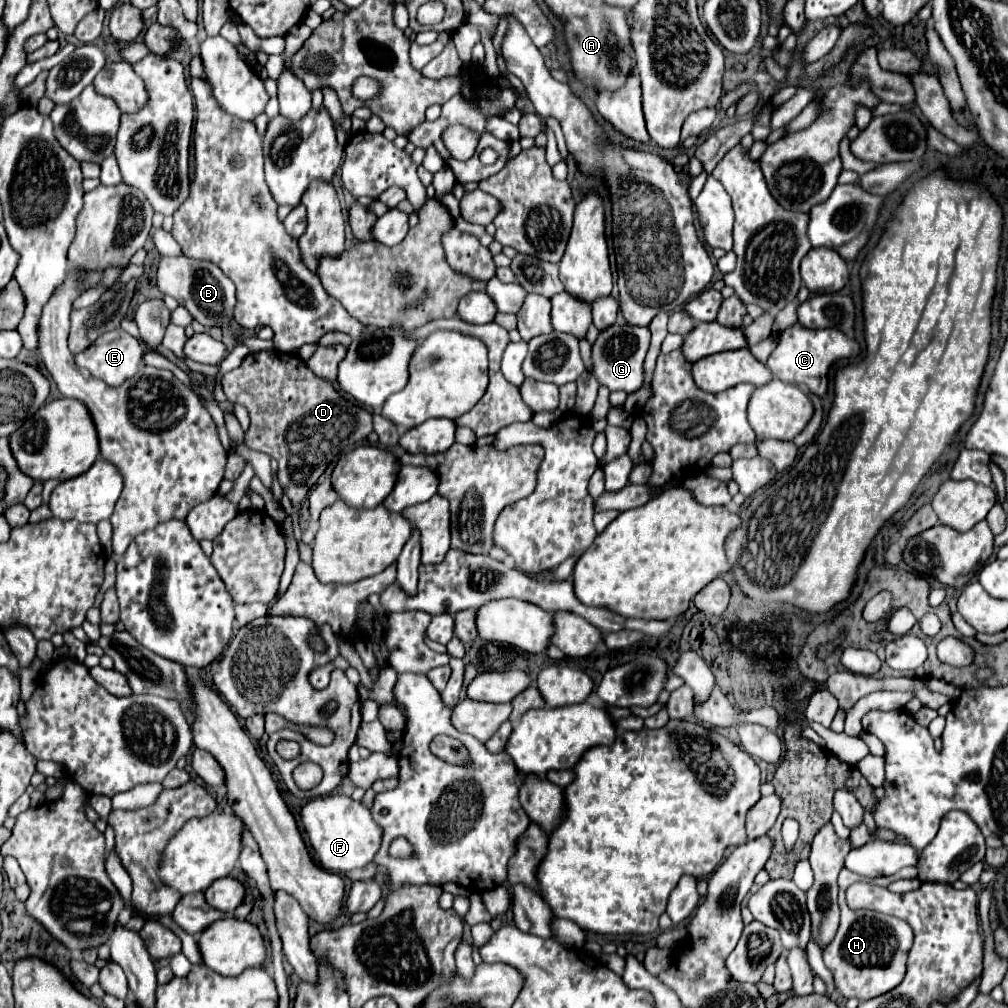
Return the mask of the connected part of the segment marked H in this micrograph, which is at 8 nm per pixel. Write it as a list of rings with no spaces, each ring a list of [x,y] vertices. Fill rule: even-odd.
[[[843,869],[839,875],[839,907],[841,925],[833,941],[823,949],[823,961],[833,973],[835,989],[843,997],[857,997],[859,1001],[873,999],[897,987],[905,977],[907,953],[913,945],[913,931],[909,925],[897,917],[881,915],[875,911],[853,911],[845,903],[845,891],[851,883],[863,881],[861,875]]]

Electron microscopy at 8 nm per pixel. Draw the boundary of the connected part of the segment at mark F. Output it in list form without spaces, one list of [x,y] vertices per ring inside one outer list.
[[[325,795],[311,799],[301,811],[301,823],[321,867],[339,875],[369,865],[381,847],[383,829],[373,821],[371,811],[345,795]]]

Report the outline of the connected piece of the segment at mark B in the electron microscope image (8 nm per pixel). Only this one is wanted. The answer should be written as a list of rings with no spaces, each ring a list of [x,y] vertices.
[[[185,255],[181,257],[161,257],[159,269],[157,269],[157,287],[163,295],[171,295],[183,305],[195,321],[199,321],[203,327],[229,327],[233,321],[233,309],[235,309],[235,285],[233,281],[213,263],[209,261],[197,261],[189,259]]]

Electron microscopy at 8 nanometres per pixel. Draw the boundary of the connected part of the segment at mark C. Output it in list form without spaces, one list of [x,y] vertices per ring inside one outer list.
[[[795,323],[781,333],[775,351],[767,359],[767,367],[773,371],[777,379],[785,383],[805,385],[813,395],[825,397],[831,365],[839,359],[855,357],[859,355],[859,351],[859,343],[837,329],[805,329],[801,323]]]

